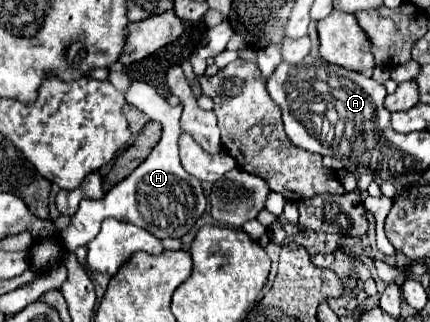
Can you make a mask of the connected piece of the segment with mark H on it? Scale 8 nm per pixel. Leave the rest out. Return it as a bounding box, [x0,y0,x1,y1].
[60,80,206,252]

